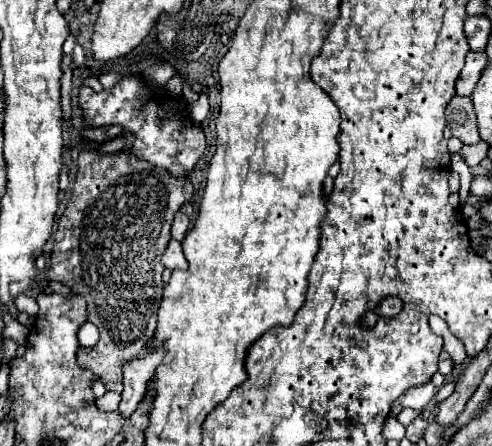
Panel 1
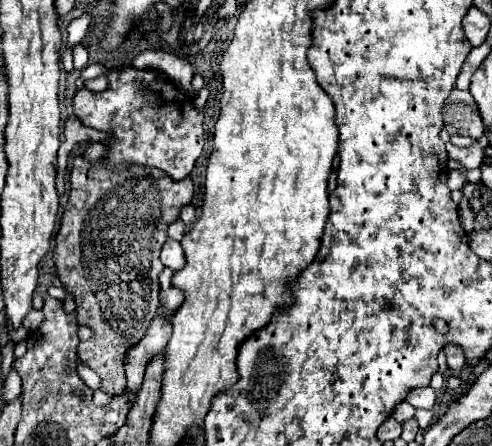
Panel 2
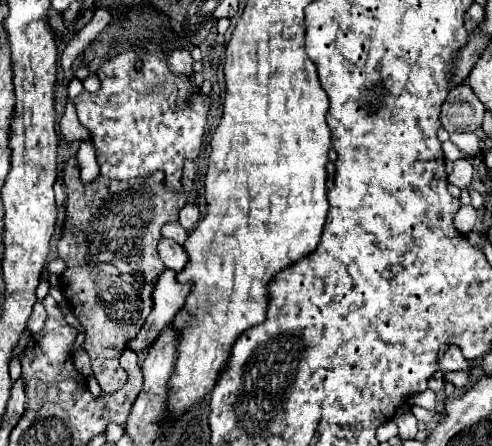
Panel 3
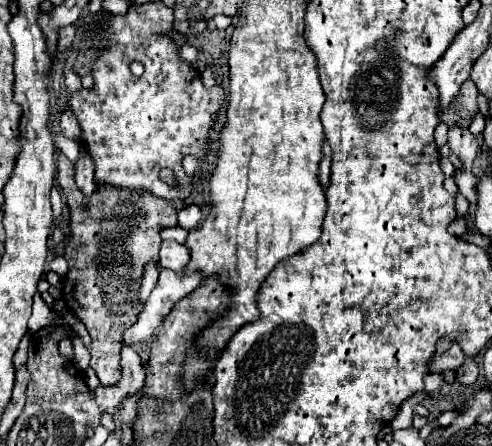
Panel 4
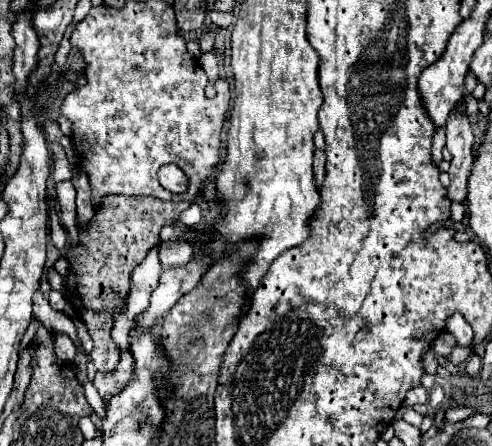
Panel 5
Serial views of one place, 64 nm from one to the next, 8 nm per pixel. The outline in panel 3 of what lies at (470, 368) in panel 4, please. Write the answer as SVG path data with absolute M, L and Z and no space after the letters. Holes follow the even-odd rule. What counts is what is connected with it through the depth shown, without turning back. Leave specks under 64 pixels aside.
M464 370L450 372L450 374L446 374L446 380L448 380L448 382L452 382L454 386L462 388L462 386L466 386L466 384L470 382L470 372L464 372Z

